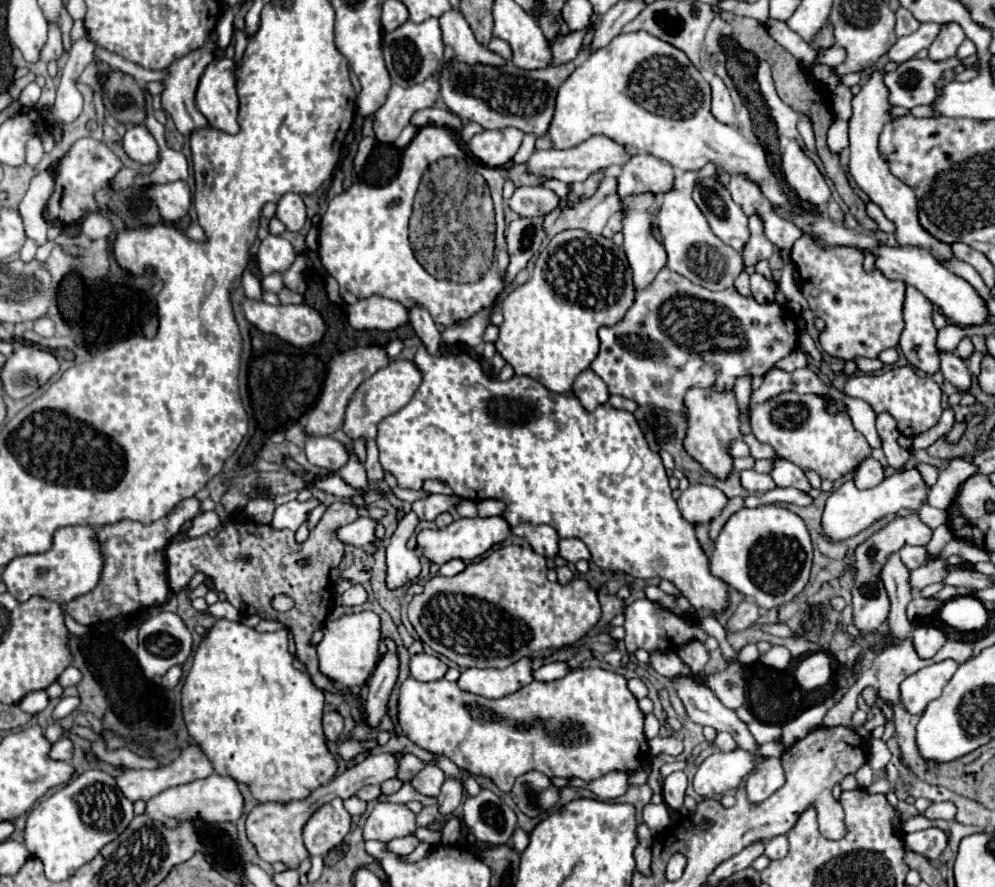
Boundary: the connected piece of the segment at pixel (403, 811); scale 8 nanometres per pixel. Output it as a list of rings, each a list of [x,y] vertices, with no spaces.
[[[377,803],[365,823],[365,839],[379,839],[383,843],[411,835],[415,831],[415,813],[403,803]]]

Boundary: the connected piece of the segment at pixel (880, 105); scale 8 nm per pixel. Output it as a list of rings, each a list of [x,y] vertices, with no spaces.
[[[875,71],[871,79],[863,85],[863,89],[853,97],[853,117],[849,119],[849,151],[851,151],[851,165],[849,171],[855,179],[855,183],[869,195],[869,199],[881,207],[887,219],[891,219],[897,227],[897,243],[899,245],[919,245],[929,249],[939,261],[947,261],[953,257],[951,247],[937,241],[935,237],[929,237],[925,229],[921,229],[917,221],[917,201],[913,197],[913,191],[907,185],[901,185],[897,177],[889,173],[889,165],[885,165],[885,159],[881,157],[877,149],[877,137],[885,125],[885,121],[891,121],[893,117],[889,115],[889,101],[885,101],[885,85],[881,85],[881,73]]]

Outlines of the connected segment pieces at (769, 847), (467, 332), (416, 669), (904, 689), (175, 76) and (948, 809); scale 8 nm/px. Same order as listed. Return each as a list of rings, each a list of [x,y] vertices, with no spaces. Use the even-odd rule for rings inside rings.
[[[779,835],[775,839],[765,841],[765,855],[769,859],[781,859],[781,857],[785,857],[787,849],[789,849],[789,841],[787,841],[785,835]]]
[[[499,297],[489,305],[483,307],[479,313],[475,313],[471,319],[463,319],[453,323],[451,327],[445,327],[441,337],[445,343],[467,343],[469,347],[479,347],[483,343],[483,333],[489,325],[489,317],[493,315],[497,307]]]
[[[417,653],[411,657],[411,663],[409,663],[409,671],[411,671],[411,677],[417,679],[417,681],[437,681],[445,675],[447,671],[447,665],[435,657],[435,655],[427,655],[427,653]]]
[[[947,659],[941,663],[933,663],[923,667],[921,671],[909,675],[901,683],[901,705],[911,715],[921,715],[925,707],[941,695],[941,689],[949,683],[949,679],[957,671],[957,663]]]
[[[213,31],[205,45],[187,53],[185,57],[173,61],[169,67],[167,67],[167,77],[161,81],[163,83],[163,93],[161,93],[161,103],[163,103],[163,109],[165,113],[169,113],[175,121],[175,127],[179,133],[183,133],[185,137],[191,135],[193,129],[199,129],[199,127],[205,127],[207,121],[205,117],[201,117],[201,113],[197,113],[197,107],[195,107],[195,101],[193,101],[193,93],[197,91],[197,81],[201,77],[201,73],[205,71],[205,65],[209,65],[209,61],[213,61],[213,55],[215,55],[215,49],[217,49],[217,31]]]
[[[945,801],[945,803],[933,803],[925,813],[923,813],[927,819],[955,819],[955,805]]]

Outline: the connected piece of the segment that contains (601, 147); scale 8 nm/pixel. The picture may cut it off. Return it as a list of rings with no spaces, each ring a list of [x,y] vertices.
[[[591,137],[577,147],[563,149],[563,151],[557,151],[557,149],[537,151],[535,149],[527,161],[527,173],[535,177],[555,177],[559,181],[579,185],[581,181],[585,181],[585,177],[589,177],[589,173],[595,173],[597,169],[607,169],[611,165],[623,165],[629,159],[629,155],[623,155],[623,151],[625,149],[621,145],[617,145],[615,141],[609,141],[607,137]]]

